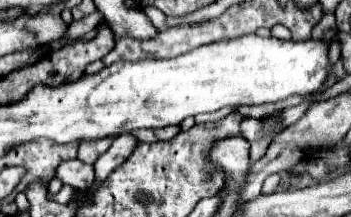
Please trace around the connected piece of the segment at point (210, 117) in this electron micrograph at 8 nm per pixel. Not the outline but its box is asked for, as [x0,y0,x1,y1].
[194,107,234,123]

